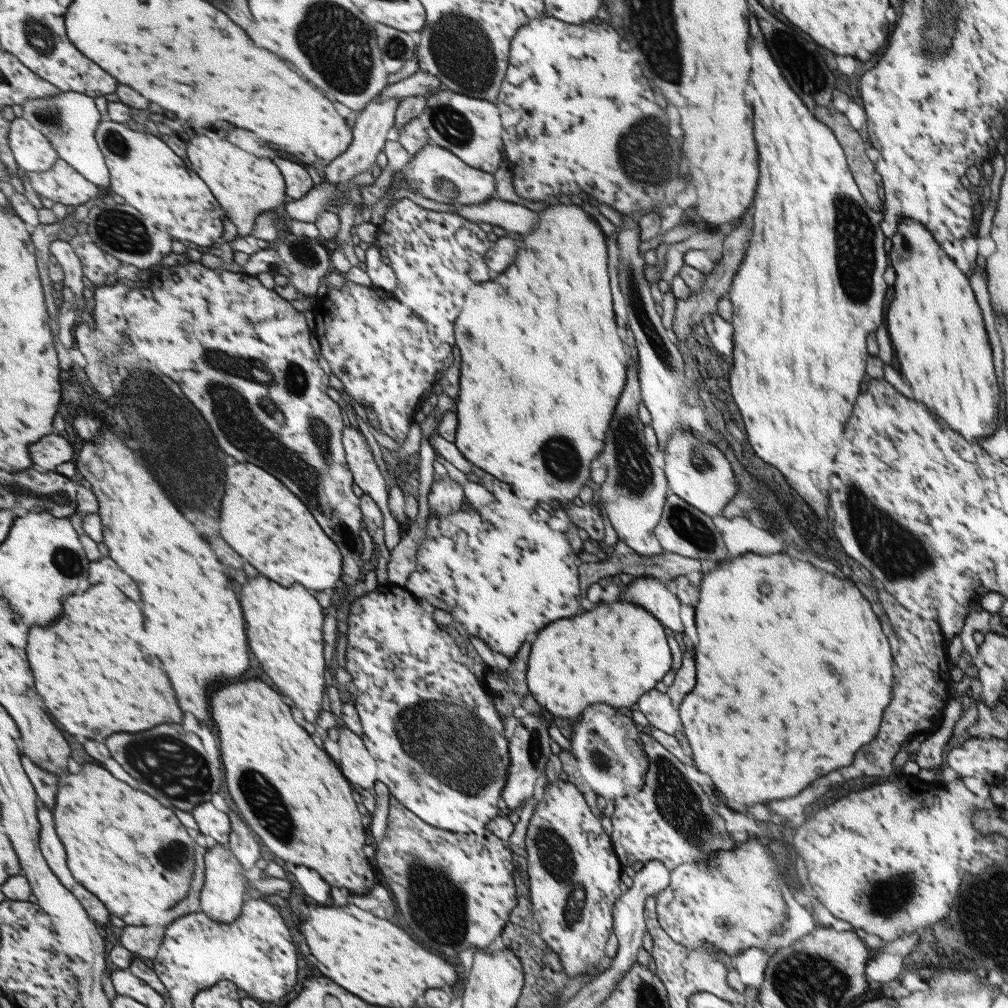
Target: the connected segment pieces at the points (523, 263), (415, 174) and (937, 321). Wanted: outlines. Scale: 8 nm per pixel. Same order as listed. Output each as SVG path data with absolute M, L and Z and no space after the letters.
M578 206L547 207L538 212L541 219L537 226L528 234L520 234L522 237L516 242L519 244L514 266L510 266L489 282L478 283L471 288L465 297L461 313L455 320L455 344L456 352L462 352L462 394L456 399L455 412L458 418L457 431L454 444L458 450L474 466L491 474L506 484L518 484L528 490L534 490L538 500L572 500L580 494L584 484L590 480L590 462L602 454L604 450L604 438L606 430L610 426L618 399L626 384L626 364L628 356L622 348L622 340L616 332L616 318L612 308L612 292L610 292L610 276L608 276L608 254L606 254L606 240L600 230L600 226Z
M430 142L413 159L406 164L406 168L398 170L404 175L408 183L417 194L429 198L430 202L444 202L453 206L482 204L495 196L496 179L493 173L484 172L466 164L458 155Z
M901 220L893 234L894 248L890 256L894 256L892 264L896 268L896 294L890 304L890 340L900 362L900 372L912 384L914 400L927 404L944 423L965 436L967 441L992 436L995 433L994 418L998 416L996 408L1000 402L1000 390L994 376L992 348L984 328L982 312L966 274L954 264L950 256L946 256L932 234L930 228L914 220Z

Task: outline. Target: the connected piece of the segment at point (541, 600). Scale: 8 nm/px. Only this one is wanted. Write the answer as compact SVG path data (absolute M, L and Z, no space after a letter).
M461 510L460 512L453 512L452 514L430 514L428 519L428 528L426 538L421 542L422 546L419 546L418 555L416 555L416 564L420 564L424 568L424 576L430 576L430 590L436 598L444 600L452 612L451 616L455 620L455 625L458 630L461 631L463 636L468 634L477 636L480 640L483 640L488 647L492 648L500 654L506 656L514 656L524 642L526 642L526 636L528 634L536 634L538 630L542 630L544 626L548 626L550 622L554 620L560 620L560 618L570 618L574 614L578 614L578 608L580 608L580 584L578 584L578 556L576 552L572 550L568 538L564 536L564 532L556 532L552 530L546 522L542 522L538 518L536 512L524 512L526 514L526 528L524 528L524 536L522 538L516 538L516 528L510 532L506 528L496 528L492 522L484 520L478 511L470 512L469 510Z

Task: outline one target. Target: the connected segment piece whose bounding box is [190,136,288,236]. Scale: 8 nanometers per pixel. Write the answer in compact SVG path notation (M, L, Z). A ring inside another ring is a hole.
M198 136L190 142L190 158L196 172L212 186L244 236L256 230L256 222L264 212L276 210L288 202L286 178L273 159L258 158L228 140L214 140L208 136Z

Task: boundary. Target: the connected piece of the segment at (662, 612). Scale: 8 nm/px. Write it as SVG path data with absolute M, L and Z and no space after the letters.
M637 577L628 585L628 589L619 595L619 600L626 600L646 609L665 628L670 628L675 633L683 633L680 619L682 604L674 589L664 584L664 581L651 577Z

